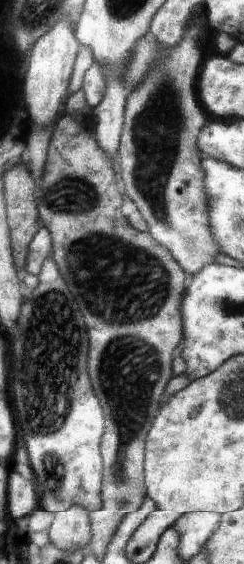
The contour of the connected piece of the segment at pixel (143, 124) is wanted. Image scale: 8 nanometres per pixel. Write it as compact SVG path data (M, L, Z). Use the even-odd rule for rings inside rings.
M198 18L196 24L192 24L186 32L180 44L176 46L160 46L166 50L166 60L156 60L154 70L146 74L148 78L127 94L125 110L123 114L123 128L120 134L120 144L114 154L113 171L120 174L126 194L124 198L132 200L137 210L144 217L148 225L148 231L152 238L170 250L172 258L191 277L198 274L202 268L215 262L218 254L224 254L218 244L218 240L212 234L210 228L210 202L204 186L204 170L202 159L204 156L198 148L198 132L206 124L206 116L198 106L194 82L196 72L202 62L202 52L198 48L198 40L202 38L204 30L204 18Z

